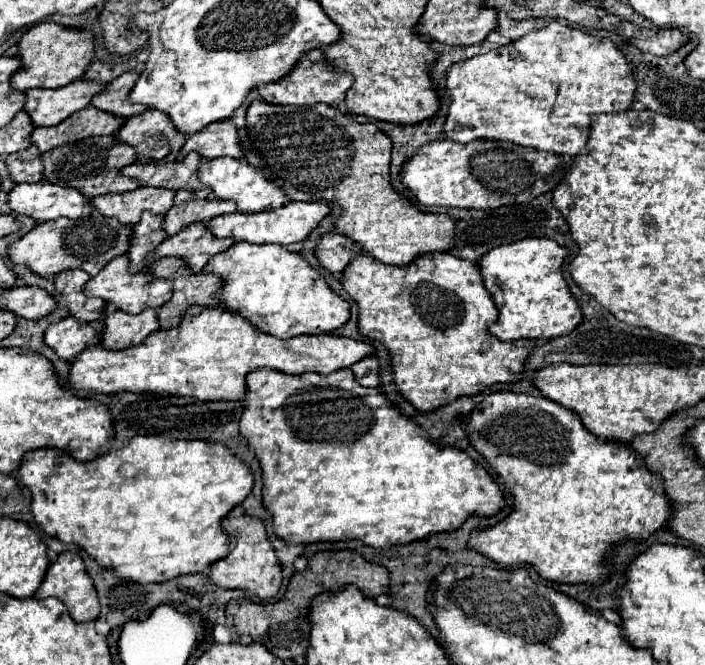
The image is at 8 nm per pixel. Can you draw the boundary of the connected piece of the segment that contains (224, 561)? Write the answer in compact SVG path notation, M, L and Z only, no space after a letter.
M248 515L224 517L222 521L224 521L222 529L230 537L236 539L236 545L234 545L230 555L226 555L226 557L222 557L210 565L208 579L218 587L250 591L250 593L258 595L260 599L274 597L280 589L280 583L282 583L282 569L280 569L280 563L276 559L276 553L268 541L268 537L266 537L266 529L264 529L262 521L256 517L248 517Z

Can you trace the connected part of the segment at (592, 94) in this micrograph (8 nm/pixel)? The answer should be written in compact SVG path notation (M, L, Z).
M560 21L484 55L454 63L442 83L450 95L442 139L458 143L502 139L570 157L586 145L588 117L626 111L636 91L630 65L610 39L592 37Z

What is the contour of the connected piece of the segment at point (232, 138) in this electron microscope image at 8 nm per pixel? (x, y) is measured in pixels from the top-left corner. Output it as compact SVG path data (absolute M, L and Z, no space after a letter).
M216 121L204 127L200 133L188 135L184 147L180 149L180 157L186 157L190 151L196 151L204 159L216 157L242 157L242 149L238 145L236 127L228 121Z

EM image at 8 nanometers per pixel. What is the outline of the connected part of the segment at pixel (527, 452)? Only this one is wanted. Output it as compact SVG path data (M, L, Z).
M512 391L490 393L468 415L466 435L470 445L504 479L512 495L512 511L502 521L474 531L468 541L472 551L482 553L494 563L506 567L530 563L542 579L558 583L596 583L608 573L600 561L612 543L624 537L646 539L662 529L670 517L670 503L664 495L662 479L646 469L642 457L626 443L594 437L574 411L546 397Z

